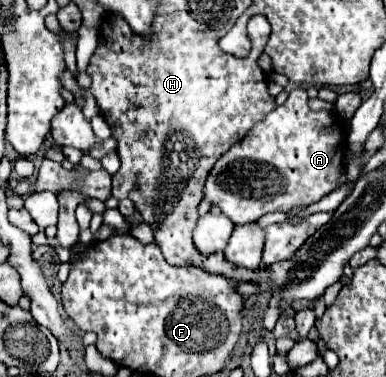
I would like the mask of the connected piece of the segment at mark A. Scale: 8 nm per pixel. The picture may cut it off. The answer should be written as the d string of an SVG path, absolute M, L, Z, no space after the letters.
M296 87L290 91L284 105L276 107L270 117L256 123L242 141L232 145L212 167L208 173L208 179L204 183L204 199L210 205L220 207L220 211L234 223L234 225L246 225L256 221L258 217L282 211L288 213L290 209L298 205L312 205L320 201L324 195L334 191L338 187L336 179L344 167L344 153L347 153L347 131L344 124L338 123L338 119L332 113L326 111L312 111L308 107L306 91L302 87Z

